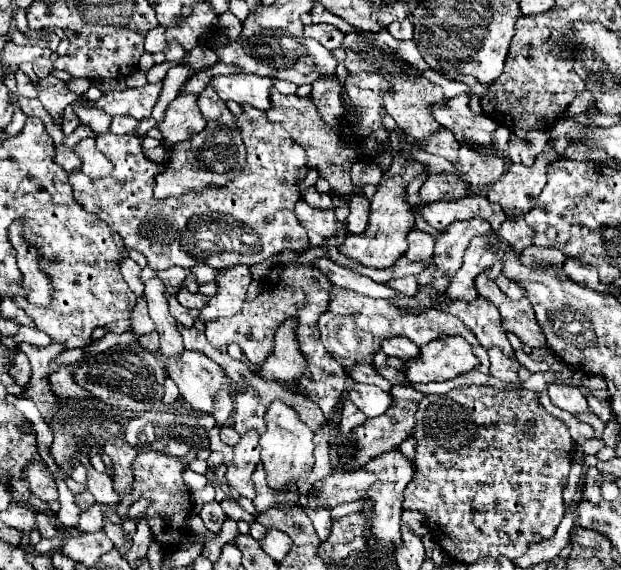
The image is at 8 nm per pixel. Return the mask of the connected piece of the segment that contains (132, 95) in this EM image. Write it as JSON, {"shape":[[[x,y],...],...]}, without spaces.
{"shape":[[[163,82],[145,84],[143,88],[125,90],[125,92],[107,92],[95,102],[95,106],[105,110],[109,116],[129,114],[135,120],[143,120],[151,116],[151,110],[159,100],[161,90],[163,90]]]}

